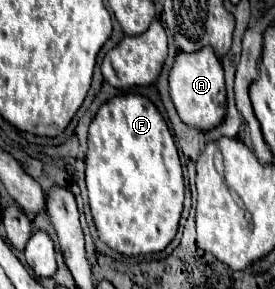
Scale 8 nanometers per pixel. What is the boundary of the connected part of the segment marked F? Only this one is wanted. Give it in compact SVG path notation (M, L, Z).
M124 94L100 106L88 132L86 186L98 236L112 250L126 256L138 256L160 252L172 242L178 230L184 202L182 166L168 124L146 96Z

